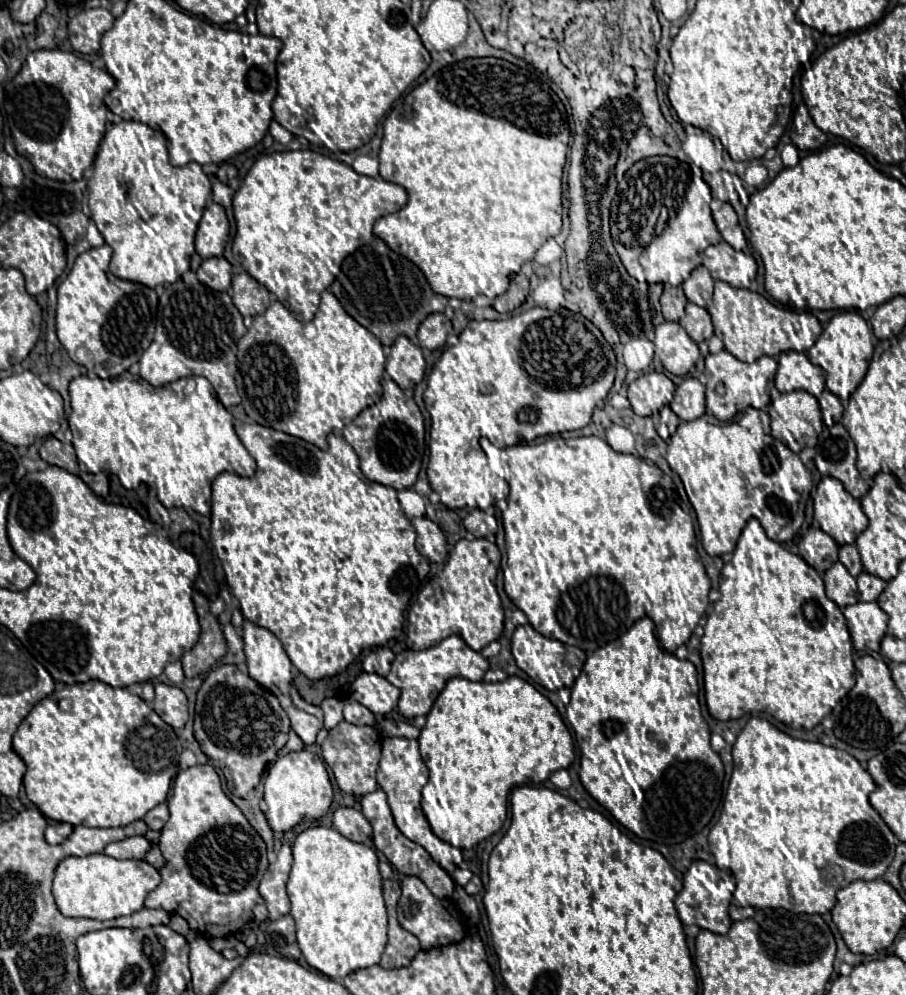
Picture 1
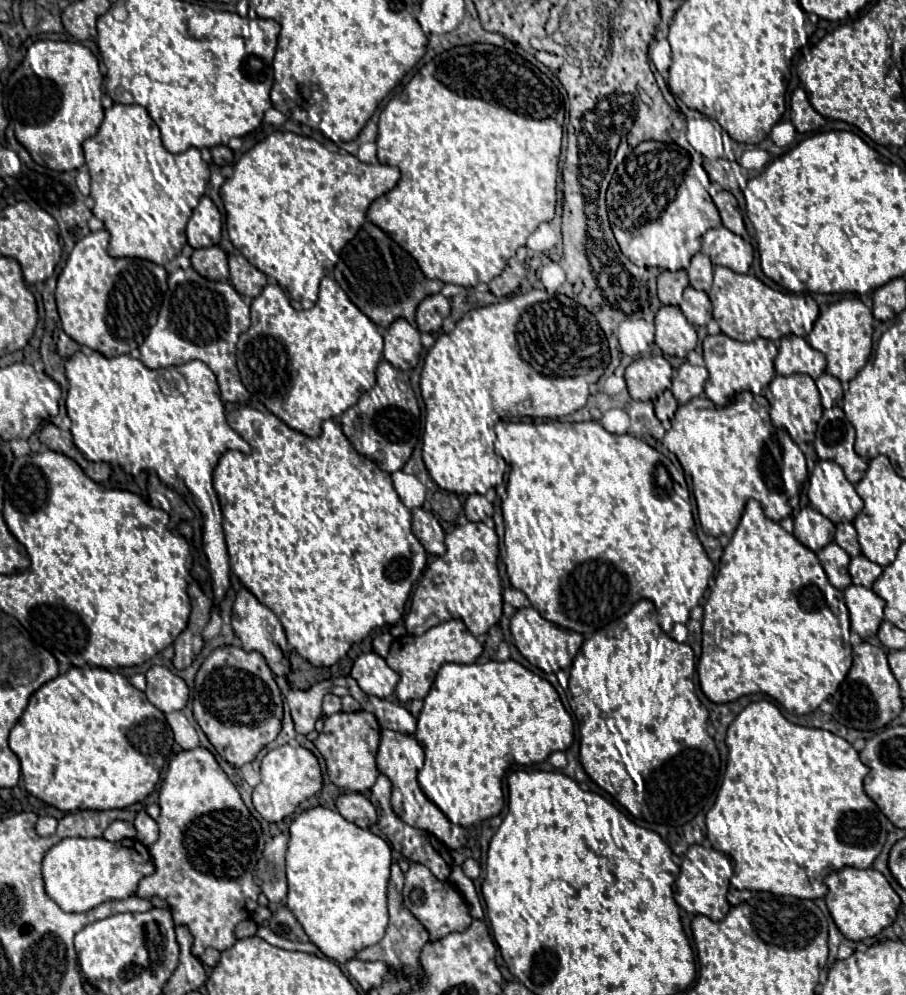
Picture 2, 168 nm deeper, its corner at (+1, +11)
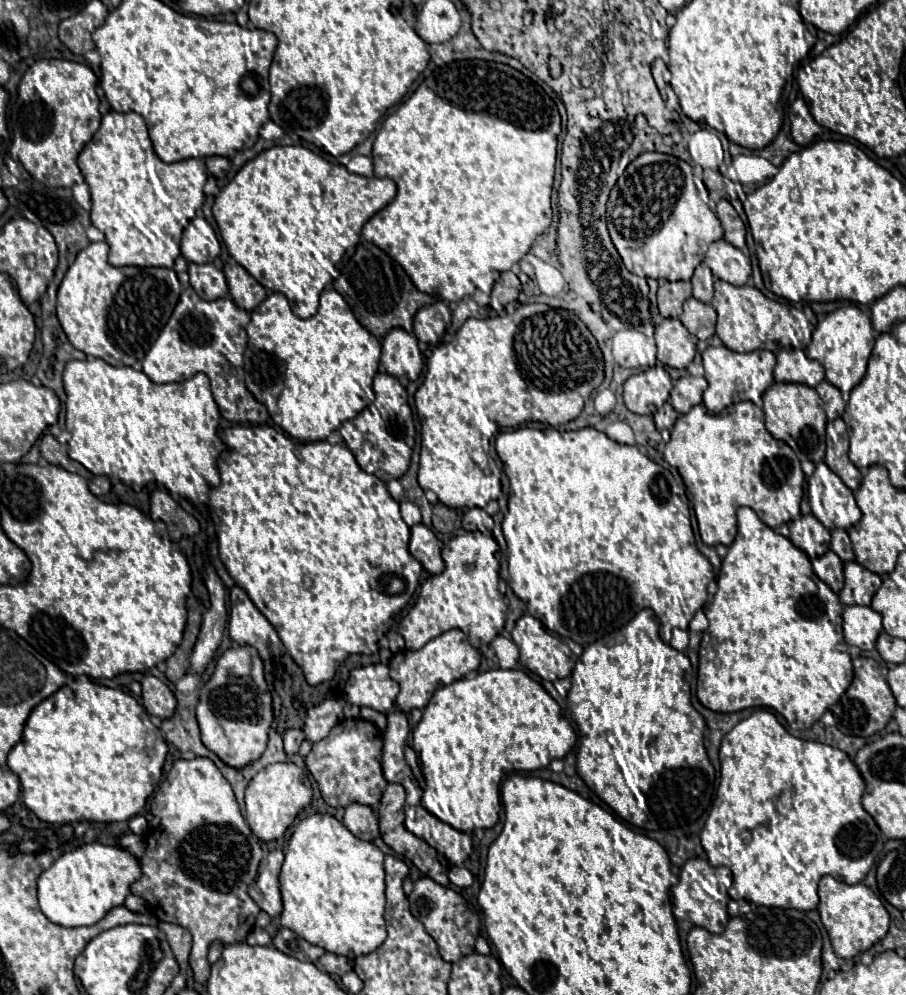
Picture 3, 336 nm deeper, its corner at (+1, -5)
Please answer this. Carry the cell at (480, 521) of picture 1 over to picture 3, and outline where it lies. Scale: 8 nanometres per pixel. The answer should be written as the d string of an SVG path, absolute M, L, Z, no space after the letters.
M472 508L464 513L462 528L466 531L489 532L494 526L494 521L482 508Z

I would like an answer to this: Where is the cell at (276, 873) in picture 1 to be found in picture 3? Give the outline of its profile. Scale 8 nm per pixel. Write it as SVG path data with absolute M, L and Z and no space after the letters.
M281 850L269 852L267 858L259 866L259 874L257 874L255 882L249 886L249 896L271 918L279 916L281 910L283 910L281 888L279 888L281 864L283 864L283 852Z

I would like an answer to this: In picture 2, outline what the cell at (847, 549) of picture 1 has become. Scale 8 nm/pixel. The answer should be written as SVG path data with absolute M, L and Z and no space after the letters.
M841 522L837 524L837 532L835 532L835 542L849 554L849 556L859 556L861 548L857 542L857 532L853 528L851 522Z

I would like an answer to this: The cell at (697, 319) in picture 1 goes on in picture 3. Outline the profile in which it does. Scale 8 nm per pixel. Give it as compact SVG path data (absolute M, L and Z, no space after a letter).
M689 298L683 304L683 312L681 312L679 320L699 340L707 340L707 338L711 338L715 334L717 314L715 314L711 304L705 304L705 302L699 302L695 298Z

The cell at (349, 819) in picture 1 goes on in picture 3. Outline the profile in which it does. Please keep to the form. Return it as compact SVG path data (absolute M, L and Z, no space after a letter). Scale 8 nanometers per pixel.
M351 804L345 808L343 824L361 840L375 840L379 836L379 824L369 806Z

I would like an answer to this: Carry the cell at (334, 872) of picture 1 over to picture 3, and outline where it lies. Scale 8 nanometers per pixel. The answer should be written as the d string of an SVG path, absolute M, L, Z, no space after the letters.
M313 814L313 816L305 818L305 820L301 820L295 826L293 834L291 834L291 840L289 840L289 846L287 846L287 852L285 852L285 862L283 862L283 868L281 868L281 876L279 876L279 880L281 880L281 894L283 894L281 926L293 930L297 936L307 940L309 944L315 944L315 946L323 948L325 952L331 952L331 954L337 954L337 956L345 956L349 960L355 960L357 956L365 956L369 952L375 952L387 938L385 918L383 918L383 912L385 912L385 866L383 866L383 858L385 858L383 852L375 844L359 840L339 820L335 820L329 814Z

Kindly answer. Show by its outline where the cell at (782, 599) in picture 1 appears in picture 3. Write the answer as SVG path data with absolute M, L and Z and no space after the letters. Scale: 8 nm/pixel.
M739 508L737 510L737 520L739 520L739 532L733 540L733 544L729 546L729 554L723 560L719 578L717 578L717 592L713 596L713 602L709 604L709 608L705 610L707 620L709 620L709 628L703 632L701 638L701 650L699 650L699 674L697 674L697 698L699 702L713 710L713 712L737 712L743 708L769 708L779 712L791 730L805 730L811 728L829 706L833 706L849 688L849 684L853 680L853 666L851 666L851 658L849 658L849 646L843 638L843 604L839 602L837 594L833 594L833 590L821 582L813 568L811 568L811 560L809 556L805 556L805 552L801 552L797 546L791 544L791 540L787 540L785 536L773 532L767 524L763 524L759 520L759 516L751 510L751 508Z

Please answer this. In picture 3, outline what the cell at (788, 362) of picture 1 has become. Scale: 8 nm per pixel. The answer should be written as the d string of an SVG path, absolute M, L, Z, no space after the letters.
M791 348L777 354L777 366L773 376L775 382L795 382L815 388L825 378L825 368L817 360L807 358L803 350Z

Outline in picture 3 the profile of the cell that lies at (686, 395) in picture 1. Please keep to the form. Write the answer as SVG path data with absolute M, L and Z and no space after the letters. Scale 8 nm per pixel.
M695 376L679 378L671 390L671 406L679 414L689 412L693 406L701 404L701 396L703 396L705 388L707 388L705 378L695 378Z

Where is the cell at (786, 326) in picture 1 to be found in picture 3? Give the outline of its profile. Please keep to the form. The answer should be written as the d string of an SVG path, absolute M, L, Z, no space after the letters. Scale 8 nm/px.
M716 279L711 304L717 312L715 334L729 350L741 354L753 350L779 352L781 348L805 348L817 325L817 318L810 307L796 308L777 300L769 300L755 286L733 286Z

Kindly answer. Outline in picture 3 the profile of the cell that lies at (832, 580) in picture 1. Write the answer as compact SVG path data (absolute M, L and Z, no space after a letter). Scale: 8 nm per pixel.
M825 552L823 556L813 560L813 570L815 574L835 592L839 594L841 588L845 586L845 576L843 576L843 562L835 552Z

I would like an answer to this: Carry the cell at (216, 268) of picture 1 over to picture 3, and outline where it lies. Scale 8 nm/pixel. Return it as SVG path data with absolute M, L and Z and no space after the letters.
M189 264L189 282L203 300L217 300L229 294L225 274L215 264Z

